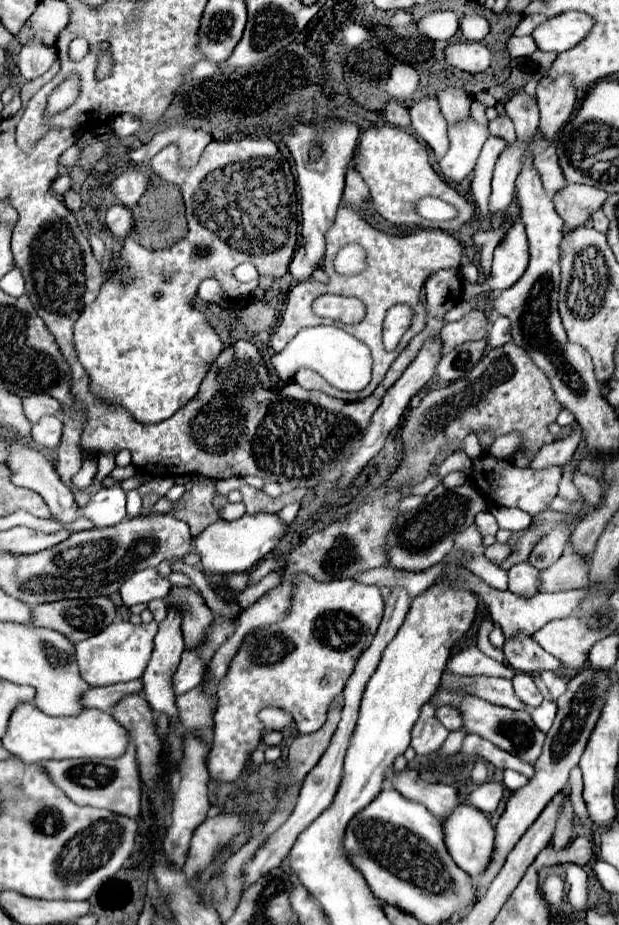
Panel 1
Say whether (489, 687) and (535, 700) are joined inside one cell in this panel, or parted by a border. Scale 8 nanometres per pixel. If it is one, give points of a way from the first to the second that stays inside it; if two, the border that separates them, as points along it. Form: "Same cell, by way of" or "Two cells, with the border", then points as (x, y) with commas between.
Two cells, with the border (512, 679), (516, 696), (526, 706), (529, 706), (530, 710)

